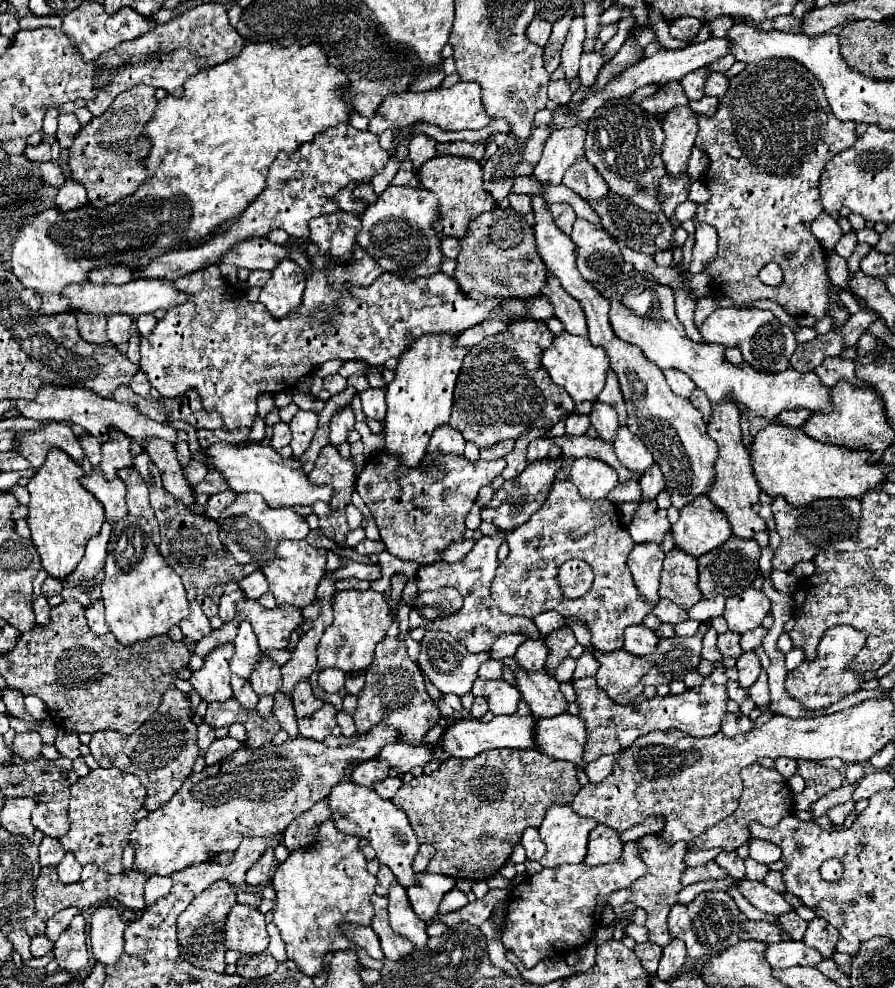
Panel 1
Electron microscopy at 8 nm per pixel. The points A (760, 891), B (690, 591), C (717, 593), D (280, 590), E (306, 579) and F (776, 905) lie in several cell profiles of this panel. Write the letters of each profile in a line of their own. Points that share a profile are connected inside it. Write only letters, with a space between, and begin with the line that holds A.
A F
B
C
D E

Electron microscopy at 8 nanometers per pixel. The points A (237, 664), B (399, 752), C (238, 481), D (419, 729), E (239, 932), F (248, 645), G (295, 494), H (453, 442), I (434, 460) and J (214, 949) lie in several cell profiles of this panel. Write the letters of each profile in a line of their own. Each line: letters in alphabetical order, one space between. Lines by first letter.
A F
B
C G
D
E
H
I
J

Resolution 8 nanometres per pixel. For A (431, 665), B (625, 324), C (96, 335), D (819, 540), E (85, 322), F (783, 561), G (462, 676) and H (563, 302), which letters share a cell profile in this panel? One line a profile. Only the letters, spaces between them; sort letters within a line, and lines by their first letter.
A G
B
C E
D F
H

